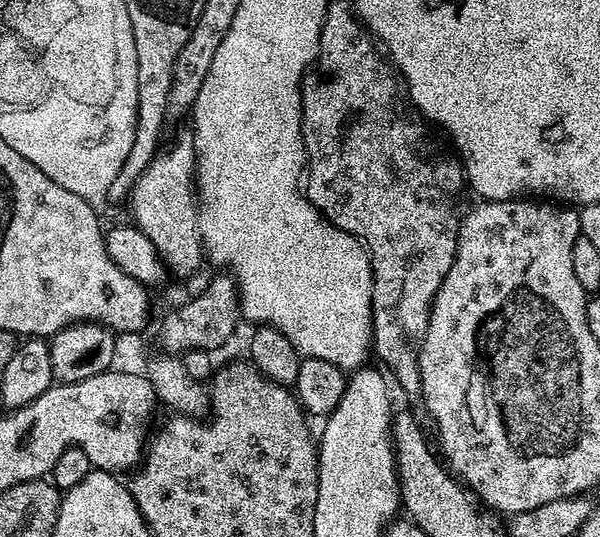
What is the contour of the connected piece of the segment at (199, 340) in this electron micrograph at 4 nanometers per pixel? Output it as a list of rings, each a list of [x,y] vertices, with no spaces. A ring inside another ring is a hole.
[[[219,272],[215,279],[200,292],[196,298],[188,300],[184,306],[179,306],[176,310],[171,310],[163,318],[163,323],[159,326],[159,342],[164,351],[172,356],[181,356],[187,350],[209,350],[218,351],[218,346],[223,346],[235,334],[235,329],[241,323],[241,311],[239,309],[239,288],[235,285],[234,278],[230,273]]]

